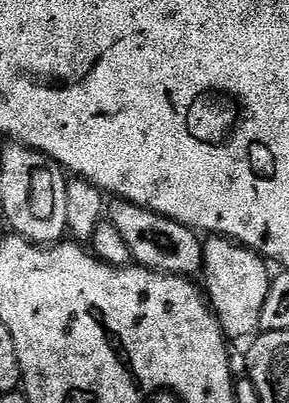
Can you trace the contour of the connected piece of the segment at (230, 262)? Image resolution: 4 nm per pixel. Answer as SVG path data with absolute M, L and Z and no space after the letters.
M214 236L203 245L201 273L206 274L204 294L227 339L249 339L259 329L264 300L272 281L269 268L263 255L229 238Z

